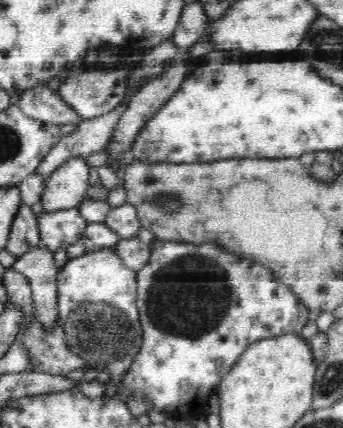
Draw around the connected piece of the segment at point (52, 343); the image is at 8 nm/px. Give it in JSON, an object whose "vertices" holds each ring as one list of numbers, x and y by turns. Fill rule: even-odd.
{"vertices":[[104,247,80,257,68,258,57,274,57,289,57,320,49,332,34,320,35,317,32,317,27,326,24,321,19,325,19,340,26,348,31,361,27,371,58,375,76,369,84,372,88,369,96,369,98,372,106,371,111,381,120,381,142,347,142,326,136,303,137,270,128,269,115,252,115,248]]}

